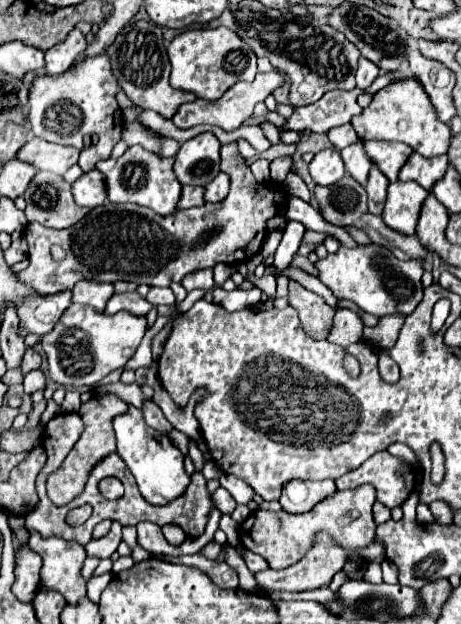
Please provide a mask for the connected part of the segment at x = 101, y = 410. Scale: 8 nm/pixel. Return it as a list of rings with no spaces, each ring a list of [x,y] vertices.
[[[97,393],[93,395],[87,403],[81,405],[79,409],[79,415],[85,423],[85,429],[83,429],[83,435],[79,439],[79,443],[71,449],[71,453],[67,455],[65,459],[65,465],[61,465],[59,471],[55,471],[51,475],[51,479],[47,481],[47,493],[49,493],[49,499],[55,503],[55,505],[65,505],[69,503],[73,497],[77,497],[87,481],[87,473],[107,455],[107,453],[113,453],[115,451],[115,431],[113,431],[113,417],[123,413],[125,409],[125,401],[121,401],[117,395],[107,395],[107,393]]]

